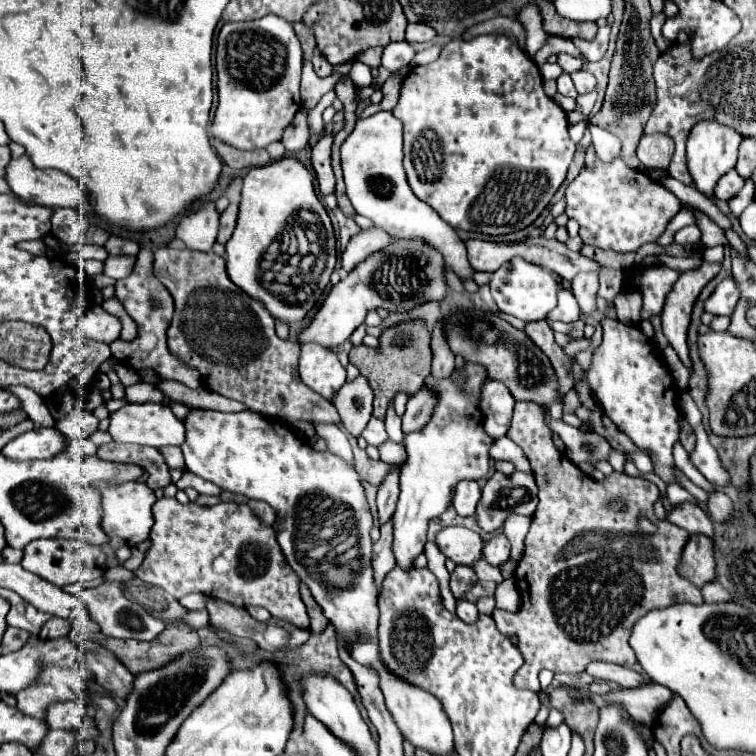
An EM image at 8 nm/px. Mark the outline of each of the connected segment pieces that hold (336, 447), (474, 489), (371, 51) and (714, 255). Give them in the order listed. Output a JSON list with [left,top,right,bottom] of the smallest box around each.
[[315,425,353,465],[453,481,481,515],[357,47,383,67],[702,245,724,263]]

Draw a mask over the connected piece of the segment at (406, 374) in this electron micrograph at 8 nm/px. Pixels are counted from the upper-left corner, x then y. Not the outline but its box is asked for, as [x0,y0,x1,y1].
[349,321,431,419]

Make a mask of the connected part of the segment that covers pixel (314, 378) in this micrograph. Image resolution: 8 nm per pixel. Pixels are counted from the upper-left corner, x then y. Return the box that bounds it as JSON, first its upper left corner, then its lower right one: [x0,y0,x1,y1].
[299,343,347,399]

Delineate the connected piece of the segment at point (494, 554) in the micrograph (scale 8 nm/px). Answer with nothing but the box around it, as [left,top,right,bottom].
[483,535,511,567]

